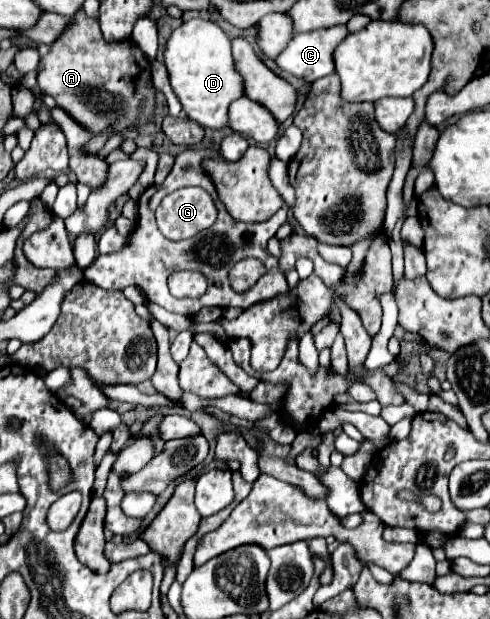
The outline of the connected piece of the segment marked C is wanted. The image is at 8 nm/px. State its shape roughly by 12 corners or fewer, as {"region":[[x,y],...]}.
{"region":[[345,24],[295,34],[275,62],[315,82],[335,72]]}

